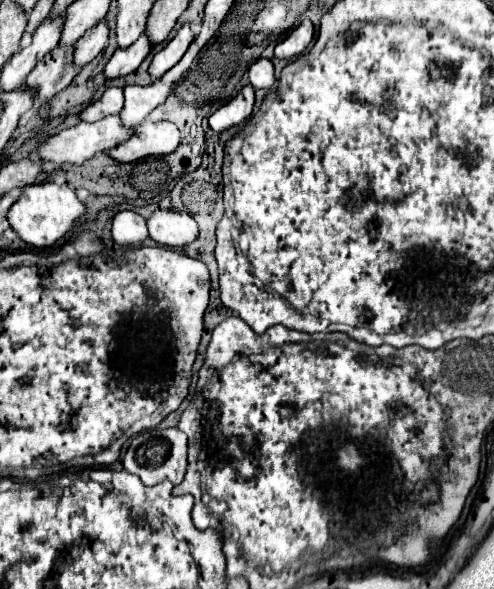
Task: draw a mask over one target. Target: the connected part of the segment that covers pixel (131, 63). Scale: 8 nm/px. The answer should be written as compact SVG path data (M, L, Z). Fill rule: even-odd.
M142 34L132 46L118 48L114 52L114 56L110 58L110 62L104 66L106 78L118 78L118 76L124 76L124 74L134 72L142 64L142 60L148 56L150 46L152 44L150 44L148 36Z

